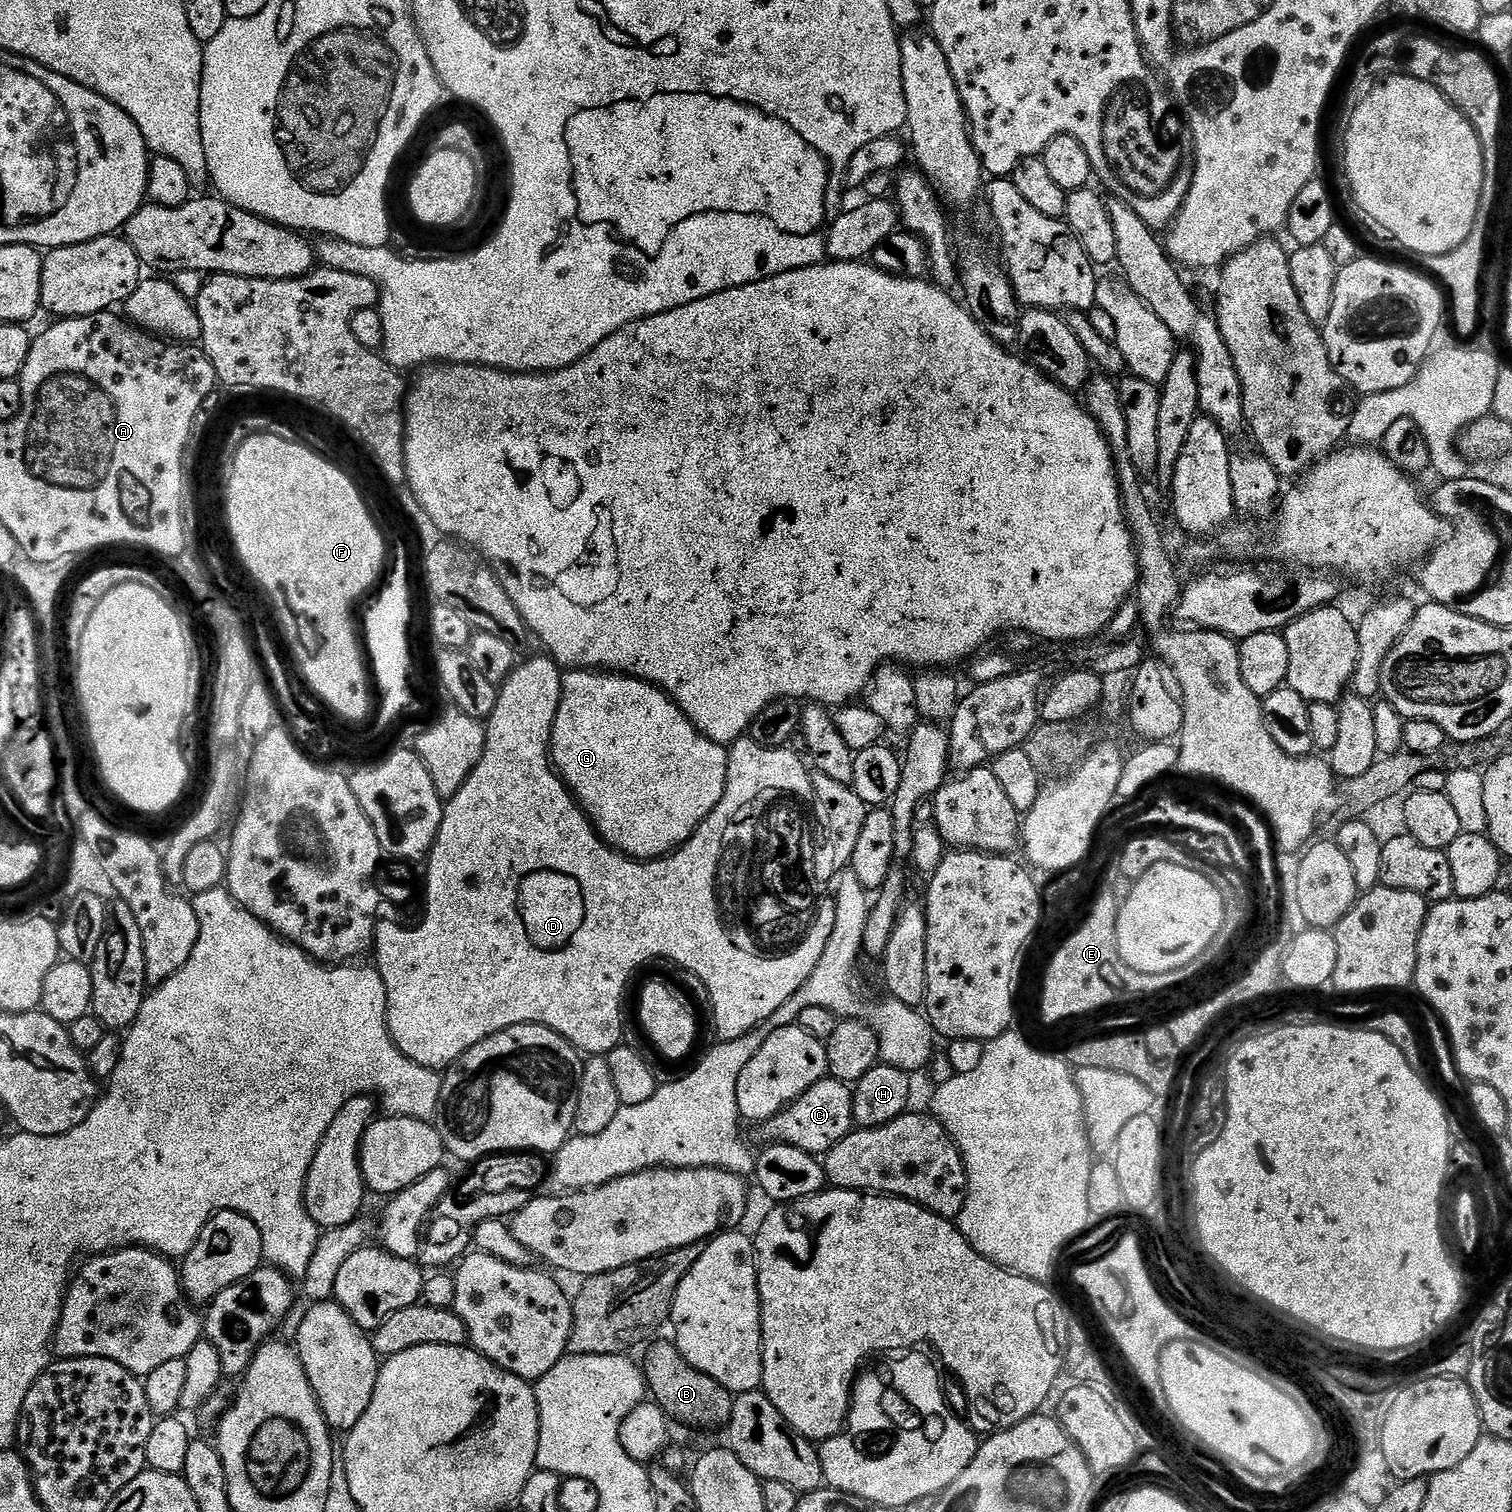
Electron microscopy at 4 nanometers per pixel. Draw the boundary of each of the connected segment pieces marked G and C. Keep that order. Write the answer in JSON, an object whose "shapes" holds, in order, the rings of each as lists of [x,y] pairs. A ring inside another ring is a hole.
{"shapes":[[[[574,668],[560,677],[562,694],[552,727],[552,763],[596,828],[617,852],[634,860],[671,856],[693,839],[710,810],[722,802],[728,773],[728,748],[710,742],[660,688],[619,672]]],[[[825,1078],[810,1086],[806,1094],[802,1094],[794,1103],[788,1105],[783,1112],[774,1118],[763,1121],[765,1141],[774,1144],[798,1146],[798,1150],[806,1150],[811,1156],[820,1158],[833,1148],[842,1138],[853,1131],[854,1102],[853,1089],[841,1080]]]]}

